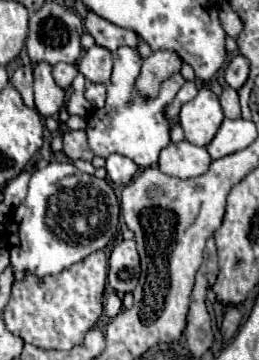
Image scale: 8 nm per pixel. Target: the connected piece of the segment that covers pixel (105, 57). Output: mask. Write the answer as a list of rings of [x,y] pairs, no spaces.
[[[94,44],[90,50],[84,52],[78,70],[90,82],[108,82],[112,74],[112,54],[110,50]]]

